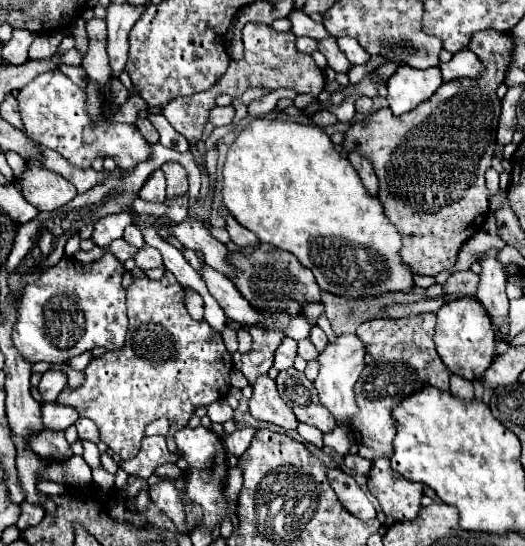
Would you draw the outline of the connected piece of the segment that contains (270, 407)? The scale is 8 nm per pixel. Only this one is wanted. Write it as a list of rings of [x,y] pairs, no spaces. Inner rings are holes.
[[[259,376],[253,386],[253,396],[249,398],[249,412],[255,420],[265,420],[277,424],[285,430],[297,428],[297,418],[287,402],[277,392],[275,382],[269,376]]]

